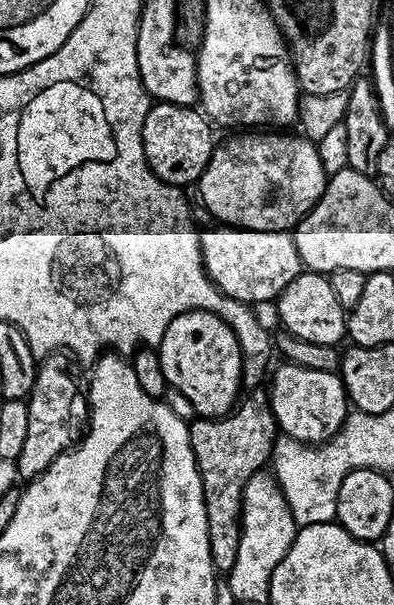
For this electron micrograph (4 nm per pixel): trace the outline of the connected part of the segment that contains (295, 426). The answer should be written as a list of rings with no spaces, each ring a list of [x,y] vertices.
[[[283,362],[269,383],[269,395],[278,431],[302,444],[321,444],[333,439],[349,415],[347,387],[338,371],[307,369]]]

